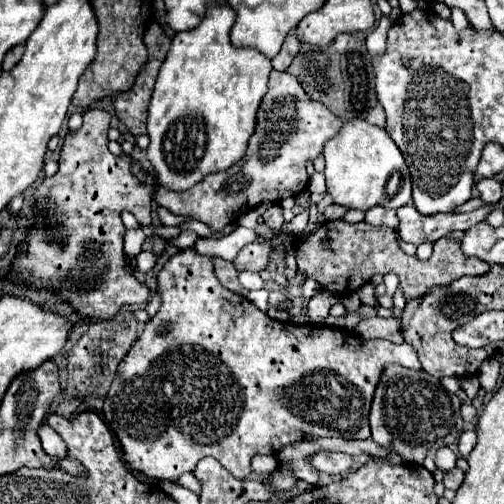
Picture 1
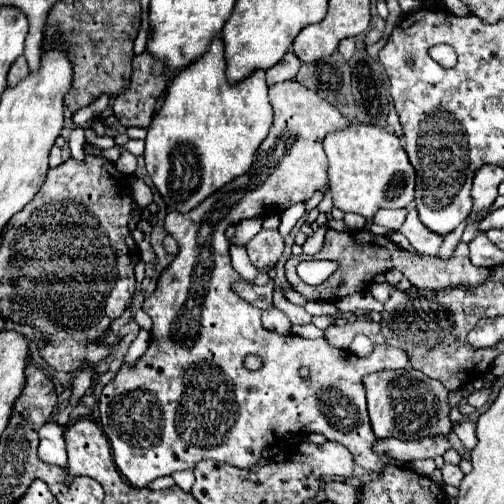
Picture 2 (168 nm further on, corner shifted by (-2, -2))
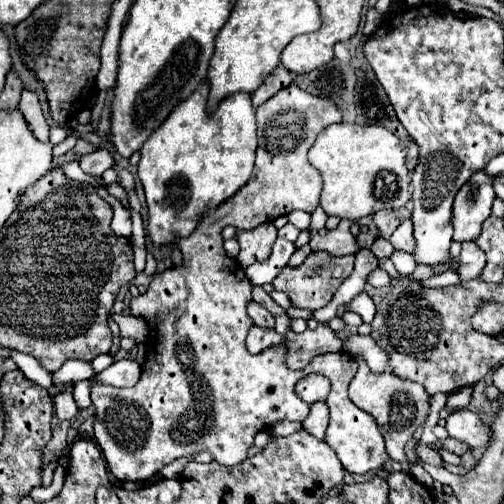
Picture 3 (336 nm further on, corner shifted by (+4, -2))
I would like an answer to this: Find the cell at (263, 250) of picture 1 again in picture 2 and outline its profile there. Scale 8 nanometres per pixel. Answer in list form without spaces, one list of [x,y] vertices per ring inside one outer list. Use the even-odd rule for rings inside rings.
[[[261,230],[257,236],[249,240],[245,248],[253,266],[259,270],[255,282],[263,284],[267,278],[267,270],[275,266],[283,254],[283,238],[279,230]]]

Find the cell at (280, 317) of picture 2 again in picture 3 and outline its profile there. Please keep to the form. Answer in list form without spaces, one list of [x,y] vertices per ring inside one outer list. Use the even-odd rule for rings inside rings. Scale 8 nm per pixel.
[[[253,326],[249,330],[249,336],[247,336],[247,350],[251,354],[261,354],[263,350],[267,350],[271,346],[277,346],[281,342],[283,342],[283,336],[277,334],[275,330],[265,330],[265,328]]]

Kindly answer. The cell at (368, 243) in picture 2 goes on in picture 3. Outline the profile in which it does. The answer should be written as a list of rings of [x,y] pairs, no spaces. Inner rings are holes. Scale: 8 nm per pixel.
[[[313,252],[303,262],[303,266],[299,266],[299,268],[285,266],[281,270],[281,274],[275,278],[273,286],[275,286],[275,290],[285,292],[295,308],[307,308],[307,310],[313,312],[313,310],[319,310],[319,308],[329,304],[329,300],[333,298],[333,294],[337,292],[341,282],[353,272],[353,262],[355,262],[353,254],[335,258],[335,256],[329,256],[327,252],[325,254],[323,252]]]

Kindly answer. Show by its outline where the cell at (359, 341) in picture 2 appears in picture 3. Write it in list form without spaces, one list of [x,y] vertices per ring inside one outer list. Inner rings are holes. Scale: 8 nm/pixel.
[[[361,358],[356,359],[358,363],[357,376],[353,378],[351,386],[349,386],[349,398],[355,406],[359,406],[361,410],[369,412],[379,428],[381,434],[385,438],[385,448],[389,452],[389,456],[395,462],[405,462],[405,444],[413,438],[415,430],[425,422],[427,414],[429,414],[429,400],[431,396],[425,392],[425,388],[421,384],[409,382],[409,380],[401,380],[397,378],[393,372],[383,372],[383,374],[373,374],[367,364]]]

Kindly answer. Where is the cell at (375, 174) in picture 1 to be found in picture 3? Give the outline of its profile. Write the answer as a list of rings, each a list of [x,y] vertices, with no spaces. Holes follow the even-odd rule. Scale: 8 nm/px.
[[[333,124],[325,128],[309,150],[309,162],[323,178],[321,208],[327,216],[361,220],[385,208],[401,208],[411,198],[411,176],[405,166],[407,148],[381,126]]]

